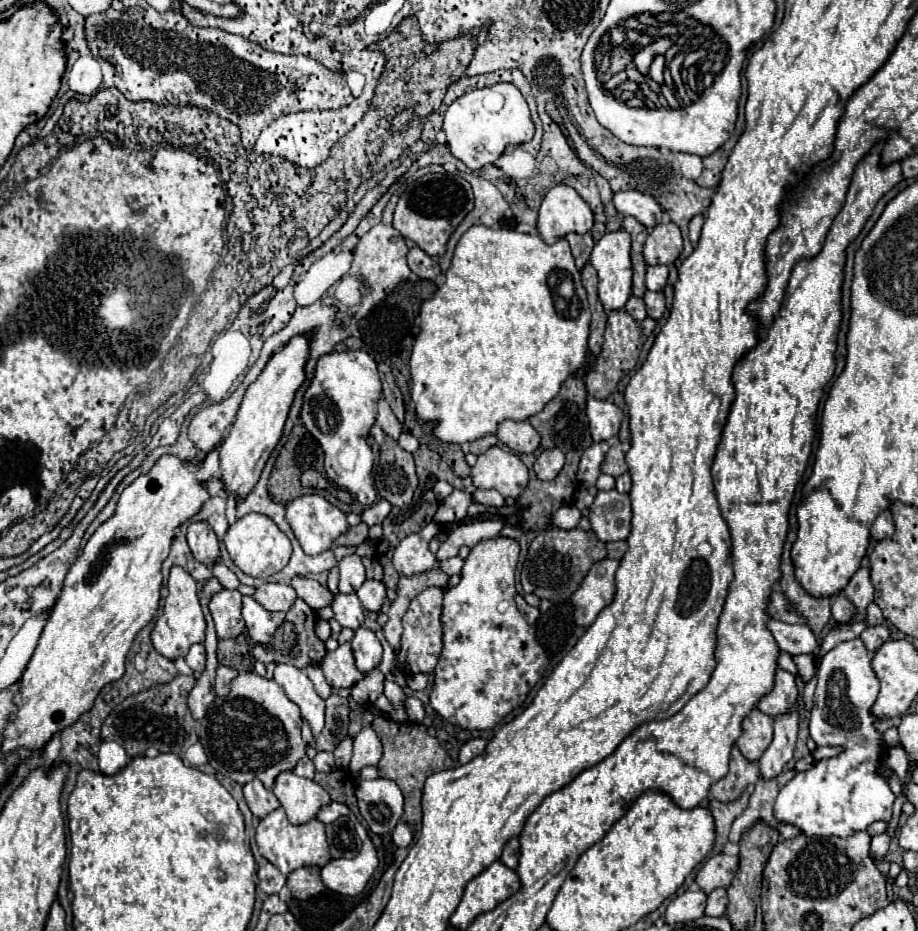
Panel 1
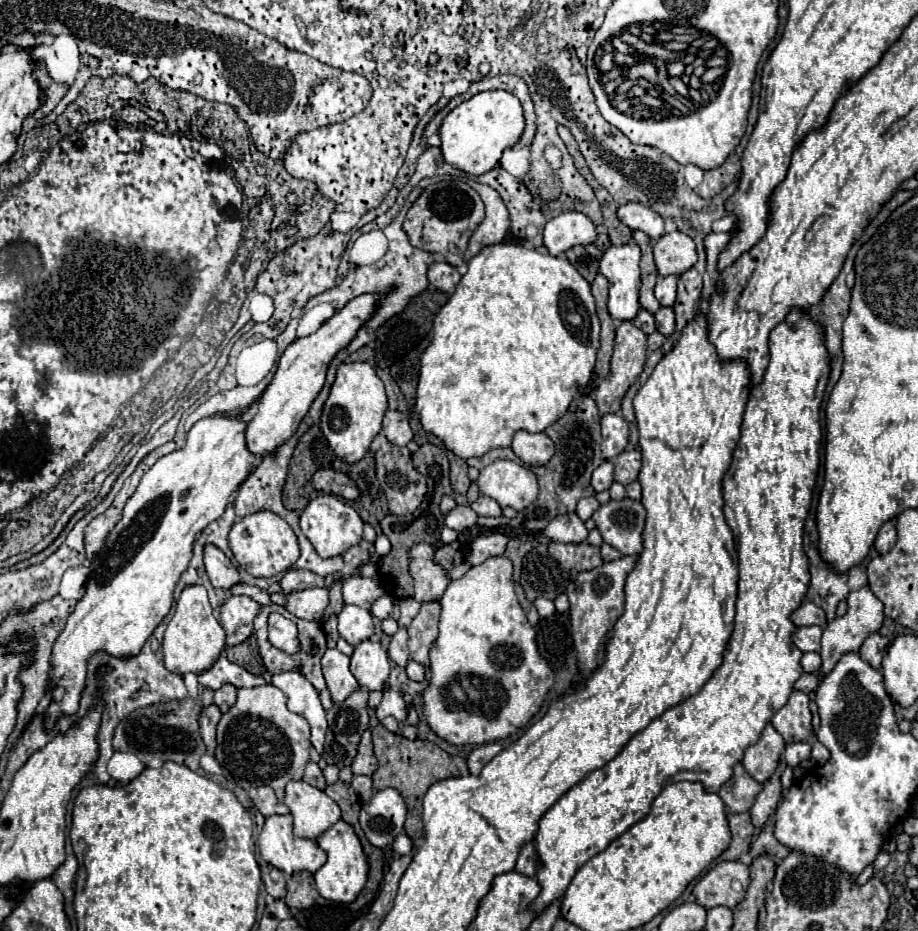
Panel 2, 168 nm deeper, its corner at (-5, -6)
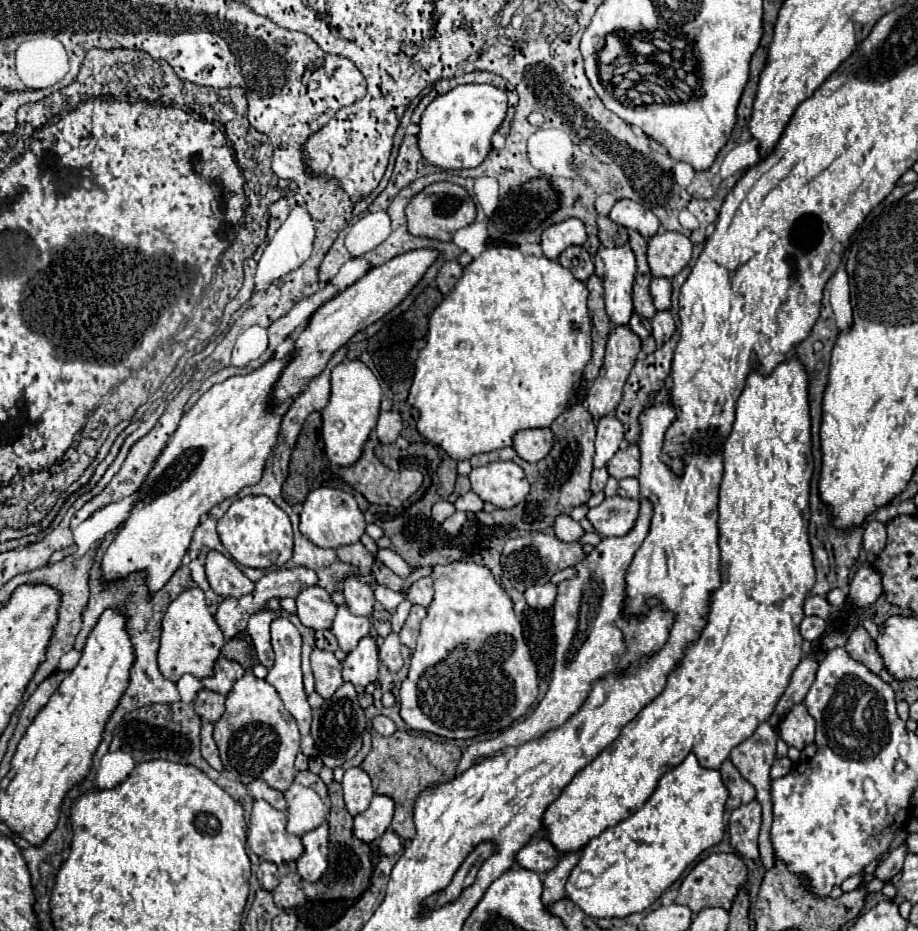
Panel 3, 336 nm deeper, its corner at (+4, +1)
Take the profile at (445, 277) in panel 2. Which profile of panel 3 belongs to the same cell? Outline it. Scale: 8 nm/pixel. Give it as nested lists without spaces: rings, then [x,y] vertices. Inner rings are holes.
[[[457,260],[445,262],[445,266],[443,266],[441,272],[437,274],[437,286],[439,286],[439,290],[447,296],[447,294],[453,290],[455,282],[457,282],[461,276],[463,276],[463,266],[461,266]]]

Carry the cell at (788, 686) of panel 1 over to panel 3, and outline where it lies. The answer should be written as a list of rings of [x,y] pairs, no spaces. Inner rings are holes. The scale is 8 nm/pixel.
[[[795,704],[779,724],[779,738],[797,750],[815,742],[815,720],[805,704]]]

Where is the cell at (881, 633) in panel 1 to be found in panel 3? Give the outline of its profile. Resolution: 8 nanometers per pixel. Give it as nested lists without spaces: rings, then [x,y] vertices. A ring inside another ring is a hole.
[[[861,624],[849,634],[845,650],[847,650],[847,654],[851,658],[855,658],[857,662],[865,664],[873,674],[881,674],[883,660],[881,660],[881,656],[877,652],[875,642],[871,640],[871,636],[867,634],[867,630]]]

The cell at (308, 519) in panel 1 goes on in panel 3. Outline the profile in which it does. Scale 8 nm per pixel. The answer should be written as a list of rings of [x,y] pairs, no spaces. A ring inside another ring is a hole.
[[[321,486],[313,490],[307,500],[303,502],[303,512],[301,512],[301,534],[309,538],[313,544],[321,548],[341,548],[347,544],[355,544],[363,534],[365,534],[365,518],[363,512],[359,510],[355,496],[351,492],[339,490],[339,488],[329,488]]]

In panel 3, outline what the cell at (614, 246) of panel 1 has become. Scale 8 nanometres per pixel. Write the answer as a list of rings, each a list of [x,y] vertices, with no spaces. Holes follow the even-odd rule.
[[[629,244],[619,248],[599,248],[595,256],[595,274],[605,288],[605,306],[615,326],[627,326],[633,314],[633,282],[637,264]]]

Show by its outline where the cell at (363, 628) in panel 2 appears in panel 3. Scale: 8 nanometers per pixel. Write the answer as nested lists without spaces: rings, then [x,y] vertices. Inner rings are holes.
[[[339,606],[337,616],[333,620],[333,626],[331,626],[331,632],[337,636],[339,648],[345,654],[349,654],[357,646],[357,642],[369,634],[369,628],[371,628],[369,618],[353,616],[347,610],[347,606]]]

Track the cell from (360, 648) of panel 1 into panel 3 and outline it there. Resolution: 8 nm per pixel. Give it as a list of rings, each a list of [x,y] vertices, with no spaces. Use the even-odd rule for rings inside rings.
[[[371,636],[361,638],[357,648],[347,654],[343,662],[343,680],[351,682],[357,688],[365,688],[367,684],[377,680],[379,658],[377,658],[377,644]]]

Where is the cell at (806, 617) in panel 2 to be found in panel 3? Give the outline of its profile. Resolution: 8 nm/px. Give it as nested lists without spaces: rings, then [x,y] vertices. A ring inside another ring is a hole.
[[[809,596],[805,600],[805,616],[813,616],[815,614],[815,616],[827,620],[831,616],[831,612],[833,612],[833,608],[827,602],[825,596]]]

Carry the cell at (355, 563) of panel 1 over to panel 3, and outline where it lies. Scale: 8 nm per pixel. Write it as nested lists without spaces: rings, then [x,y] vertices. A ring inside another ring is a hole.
[[[349,578],[345,582],[345,606],[351,610],[351,614],[355,616],[371,616],[373,612],[373,604],[375,604],[375,596],[373,590],[369,588],[369,584],[359,582],[357,578]]]

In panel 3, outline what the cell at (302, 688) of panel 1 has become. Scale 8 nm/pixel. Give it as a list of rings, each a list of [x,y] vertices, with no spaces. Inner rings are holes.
[[[275,618],[271,624],[271,644],[275,650],[275,664],[267,674],[267,682],[279,692],[285,708],[289,710],[289,714],[295,718],[299,732],[301,732],[301,752],[305,756],[317,756],[313,738],[309,734],[311,728],[311,706],[307,704],[307,694],[303,690],[303,682],[301,682],[301,634],[299,630],[287,620],[287,618]]]

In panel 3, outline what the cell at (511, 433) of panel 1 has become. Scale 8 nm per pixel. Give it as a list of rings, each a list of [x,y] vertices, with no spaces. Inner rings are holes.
[[[535,428],[535,430],[521,430],[515,436],[513,448],[517,454],[527,462],[539,462],[545,458],[553,446],[555,436],[549,428]]]

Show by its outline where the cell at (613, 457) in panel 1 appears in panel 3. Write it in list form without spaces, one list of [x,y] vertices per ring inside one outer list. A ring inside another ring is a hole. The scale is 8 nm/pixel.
[[[629,444],[617,450],[617,454],[607,462],[607,470],[609,476],[613,476],[615,480],[623,480],[627,476],[639,476],[639,446]]]

